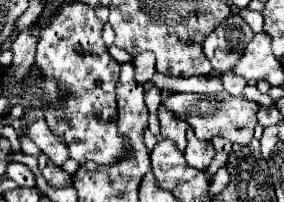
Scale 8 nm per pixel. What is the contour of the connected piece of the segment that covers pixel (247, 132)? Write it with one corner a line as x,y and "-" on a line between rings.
221,91
217,95
199,95
199,93
173,93
167,99
163,99
163,105
169,111
181,109
181,119
189,123
189,127
195,131
195,137
209,141
211,137
225,137
231,143
239,145
249,145
253,139
253,127
257,125
255,111
257,103
239,97
229,95
227,91

